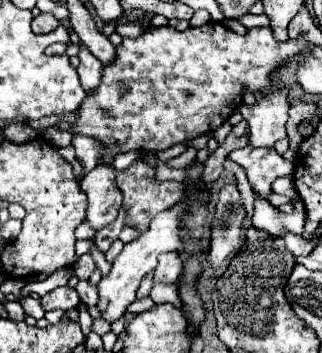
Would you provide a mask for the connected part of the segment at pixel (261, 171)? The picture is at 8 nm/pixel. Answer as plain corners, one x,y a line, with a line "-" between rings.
246,146
230,152
226,158
240,164
246,170
254,192
264,200
270,200
272,196
272,182
280,176
292,174
290,170
294,170
292,162
284,160
276,150
266,148

